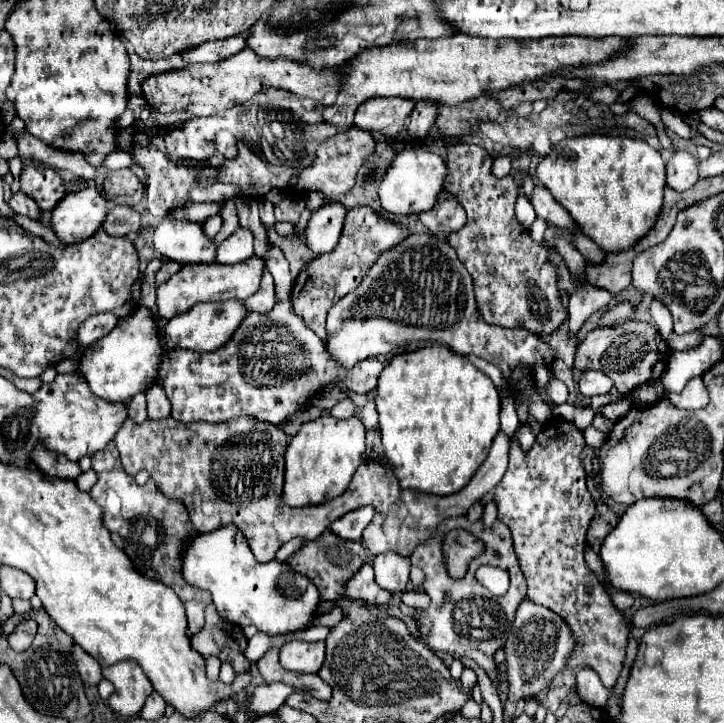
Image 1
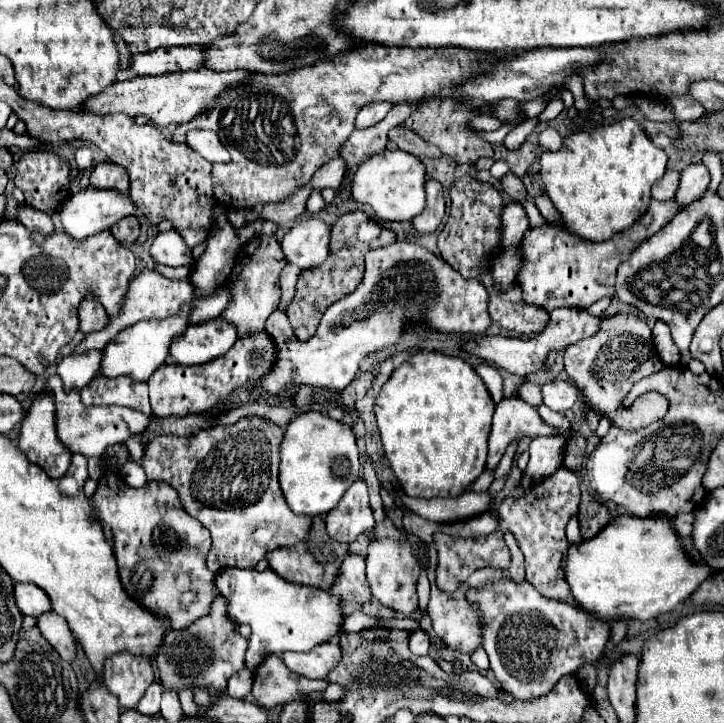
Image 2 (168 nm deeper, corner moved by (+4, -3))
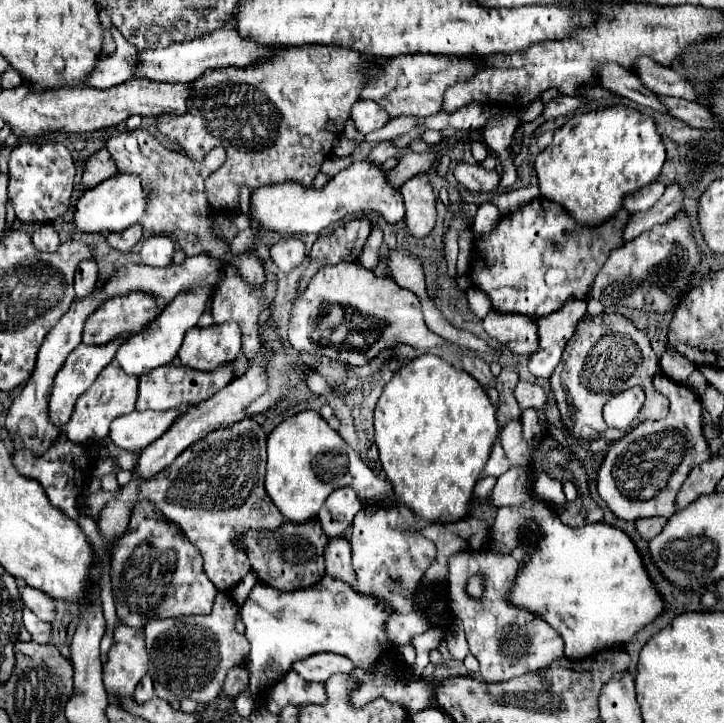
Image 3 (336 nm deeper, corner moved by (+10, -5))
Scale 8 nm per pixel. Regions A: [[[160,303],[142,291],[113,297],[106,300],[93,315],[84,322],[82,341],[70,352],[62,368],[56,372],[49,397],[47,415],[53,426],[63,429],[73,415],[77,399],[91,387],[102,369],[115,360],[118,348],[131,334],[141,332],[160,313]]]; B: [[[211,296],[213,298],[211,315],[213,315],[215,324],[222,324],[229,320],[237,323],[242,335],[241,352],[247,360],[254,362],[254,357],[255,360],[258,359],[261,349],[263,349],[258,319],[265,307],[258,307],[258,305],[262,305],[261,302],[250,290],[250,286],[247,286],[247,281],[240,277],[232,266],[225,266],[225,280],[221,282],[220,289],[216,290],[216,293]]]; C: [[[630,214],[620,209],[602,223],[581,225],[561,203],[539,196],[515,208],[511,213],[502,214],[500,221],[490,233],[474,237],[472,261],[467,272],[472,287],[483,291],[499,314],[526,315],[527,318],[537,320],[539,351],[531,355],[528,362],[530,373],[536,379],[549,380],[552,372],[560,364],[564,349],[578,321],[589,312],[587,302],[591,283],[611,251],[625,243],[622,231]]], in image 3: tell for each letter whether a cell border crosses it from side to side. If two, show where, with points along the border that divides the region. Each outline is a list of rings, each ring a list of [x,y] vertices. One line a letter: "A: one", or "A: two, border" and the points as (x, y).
A: two, border (130, 334), (120, 334), (104, 344), (86, 344), (81, 342)
B: one
C: two, border (587, 301), (578, 297), (570, 297), (552, 313), (537, 320)

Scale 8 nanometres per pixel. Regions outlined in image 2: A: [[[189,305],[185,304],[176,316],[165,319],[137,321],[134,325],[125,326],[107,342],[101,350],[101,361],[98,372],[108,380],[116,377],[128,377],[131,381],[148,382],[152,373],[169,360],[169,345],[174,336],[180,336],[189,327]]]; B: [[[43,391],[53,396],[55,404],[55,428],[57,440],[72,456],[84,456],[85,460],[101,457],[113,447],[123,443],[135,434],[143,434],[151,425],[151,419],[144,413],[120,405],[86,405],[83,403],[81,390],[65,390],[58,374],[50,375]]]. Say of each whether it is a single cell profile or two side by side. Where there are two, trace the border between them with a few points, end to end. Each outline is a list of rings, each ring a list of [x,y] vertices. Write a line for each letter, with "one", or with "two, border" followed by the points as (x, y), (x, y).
A: one
B: one

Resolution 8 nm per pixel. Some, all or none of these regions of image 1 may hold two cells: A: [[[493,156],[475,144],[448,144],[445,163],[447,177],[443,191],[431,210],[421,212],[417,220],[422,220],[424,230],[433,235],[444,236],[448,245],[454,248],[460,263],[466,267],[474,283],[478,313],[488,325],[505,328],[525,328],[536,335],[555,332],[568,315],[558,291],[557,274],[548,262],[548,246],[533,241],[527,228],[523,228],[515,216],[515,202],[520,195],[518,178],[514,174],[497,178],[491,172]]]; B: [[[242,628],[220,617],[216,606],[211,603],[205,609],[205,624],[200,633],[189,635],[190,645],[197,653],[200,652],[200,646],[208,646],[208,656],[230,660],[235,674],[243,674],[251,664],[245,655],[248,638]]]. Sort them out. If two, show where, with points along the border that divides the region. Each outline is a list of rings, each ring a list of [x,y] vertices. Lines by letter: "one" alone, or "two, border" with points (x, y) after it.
A: two, border (443, 191), (448, 191), (466, 214), (465, 223), (445, 237)
B: one

